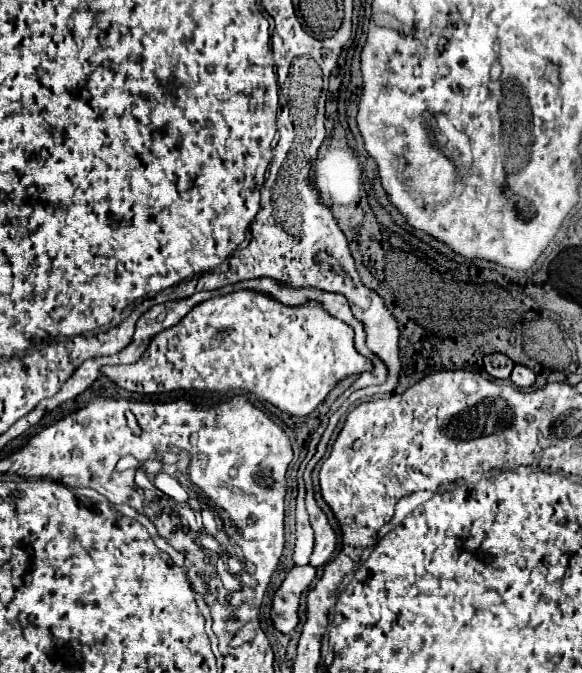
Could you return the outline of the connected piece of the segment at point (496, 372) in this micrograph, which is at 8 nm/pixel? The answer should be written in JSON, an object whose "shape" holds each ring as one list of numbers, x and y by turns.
{"shape":[[488,354,484,358,484,370,496,380,508,380,512,368,514,368,514,362,504,354]]}

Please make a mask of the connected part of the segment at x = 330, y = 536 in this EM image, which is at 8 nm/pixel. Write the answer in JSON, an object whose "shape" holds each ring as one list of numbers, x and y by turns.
{"shape":[[306,504,306,510,310,516,310,526,314,530,314,552,310,556,310,564,318,568,330,560,336,548,336,534,318,504]]}

